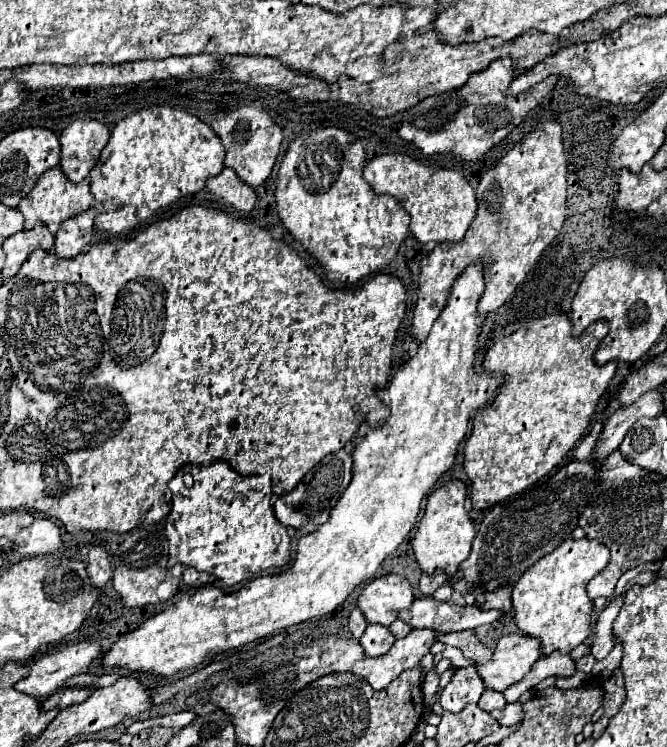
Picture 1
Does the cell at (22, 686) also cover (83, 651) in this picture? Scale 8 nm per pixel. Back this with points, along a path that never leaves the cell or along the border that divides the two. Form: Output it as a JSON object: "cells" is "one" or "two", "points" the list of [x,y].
{"cells":"one","points":[[59,676],[76,659]]}

